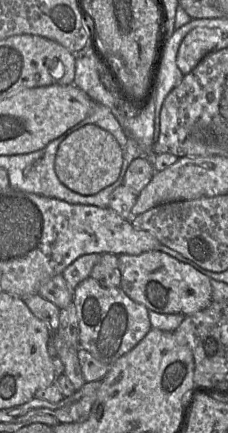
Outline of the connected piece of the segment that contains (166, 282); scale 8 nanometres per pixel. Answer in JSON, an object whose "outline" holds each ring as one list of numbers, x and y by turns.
{"outline":[[152,250,139,255,123,254,118,256,118,262,121,289,148,310,160,314,187,316,207,308,212,303,211,278,165,252]]}

